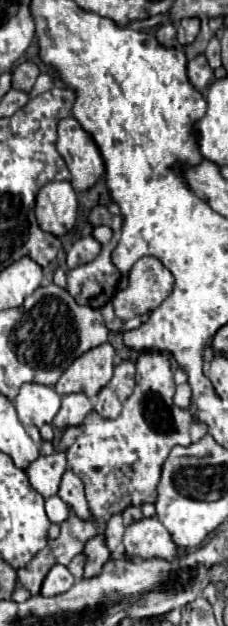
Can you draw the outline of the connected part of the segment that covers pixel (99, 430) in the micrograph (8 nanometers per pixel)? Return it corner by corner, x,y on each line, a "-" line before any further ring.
143,353
137,359
135,391
123,403
119,419
103,419
91,411
83,421
83,433
67,451
67,467
79,475
85,485
85,497
89,503
91,517
81,519
73,511
61,523
61,535
41,549
25,567
17,569
19,583
37,595
49,569
57,563
69,565
77,553
83,551
85,543
101,535
113,515
121,515
127,507
143,507
145,503
157,501
157,485
161,479
161,467
175,445
197,443
205,433
205,423
193,423
191,413
173,403
175,383
169,359
161,353

